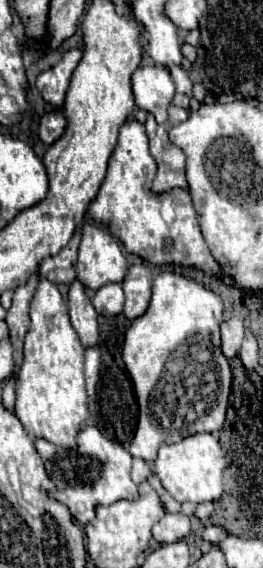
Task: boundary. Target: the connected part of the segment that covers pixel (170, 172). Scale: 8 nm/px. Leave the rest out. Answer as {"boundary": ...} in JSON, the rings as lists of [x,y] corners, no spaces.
{"boundary":[[[169,122],[165,126],[159,126],[155,140],[151,142],[151,154],[159,166],[157,176],[153,180],[153,192],[161,194],[171,188],[187,188],[185,180],[185,154],[181,148],[169,142],[167,130]]]}

